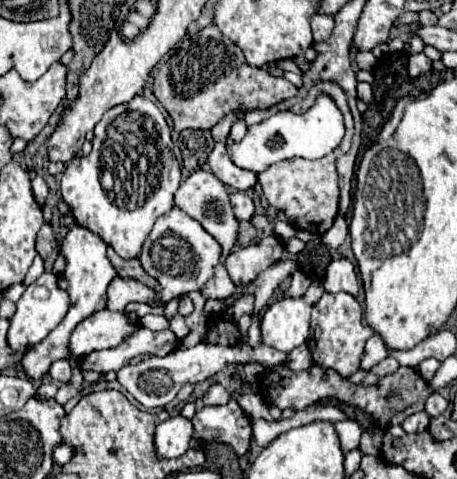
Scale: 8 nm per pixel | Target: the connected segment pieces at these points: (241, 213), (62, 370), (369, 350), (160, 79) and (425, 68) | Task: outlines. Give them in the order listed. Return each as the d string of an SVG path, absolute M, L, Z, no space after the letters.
M234 191L230 201L232 201L236 217L240 221L250 221L250 217L254 215L254 201L244 191Z
M62 359L52 363L50 367L50 373L48 373L52 379L56 381L62 381L62 383L68 383L70 377L72 377L72 367L68 359Z
M372 335L372 337L366 341L366 347L364 347L364 357L362 357L360 369L364 369L364 371L372 369L372 367L374 367L376 363L380 363L386 355L388 355L388 349L386 349L384 341L382 341L378 335Z
M208 25L194 37L182 39L178 51L158 67L152 91L170 113L174 131L212 129L230 111L270 109L298 93L288 79L276 77L262 67L250 67L242 49L230 43L216 25Z
M418 53L418 55L410 55L408 59L408 73L410 77L418 77L418 75L424 75L432 69L432 61L424 55L424 53Z

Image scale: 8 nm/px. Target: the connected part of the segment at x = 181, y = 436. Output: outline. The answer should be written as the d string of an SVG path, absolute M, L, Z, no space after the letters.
M174 415L168 421L160 423L154 433L158 457L160 459L176 459L176 457L184 455L190 449L192 435L194 435L192 421L182 415Z

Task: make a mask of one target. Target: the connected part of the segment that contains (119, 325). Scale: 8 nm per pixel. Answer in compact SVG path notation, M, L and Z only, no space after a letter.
M98 311L84 319L72 333L70 353L76 357L84 357L98 349L118 347L134 327L140 327L136 319L130 319L122 311Z

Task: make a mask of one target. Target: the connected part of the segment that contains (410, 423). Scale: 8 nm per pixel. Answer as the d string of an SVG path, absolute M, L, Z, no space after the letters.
M420 411L420 413L410 415L410 417L402 423L402 427L404 427L406 433L420 433L420 431L426 431L428 423L430 423L430 417L426 415L426 411Z

